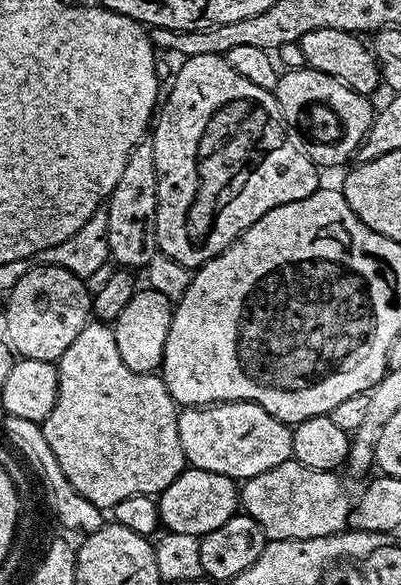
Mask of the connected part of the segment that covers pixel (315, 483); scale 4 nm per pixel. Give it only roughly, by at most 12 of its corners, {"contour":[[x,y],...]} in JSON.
{"contour":[[297,459],[243,480],[243,514],[271,539],[349,526],[335,471]]}

